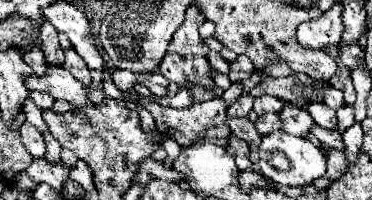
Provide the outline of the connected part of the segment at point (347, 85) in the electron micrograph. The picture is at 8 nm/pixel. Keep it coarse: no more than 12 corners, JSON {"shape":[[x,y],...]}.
{"shape":[[345,64],[329,82],[345,94],[345,102],[355,100],[351,70]]}

